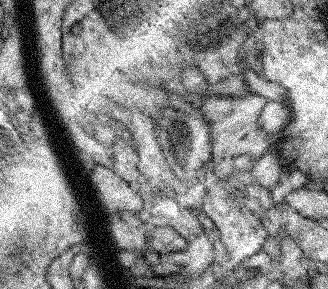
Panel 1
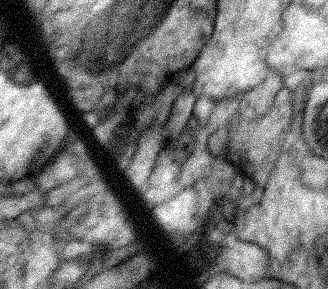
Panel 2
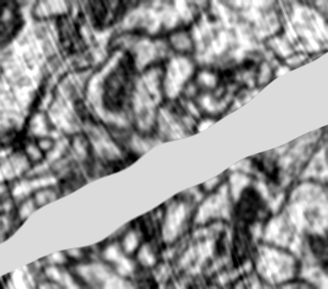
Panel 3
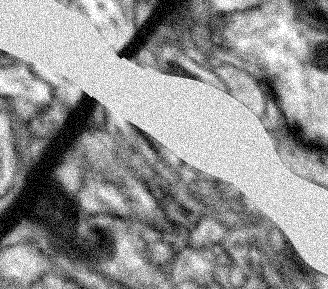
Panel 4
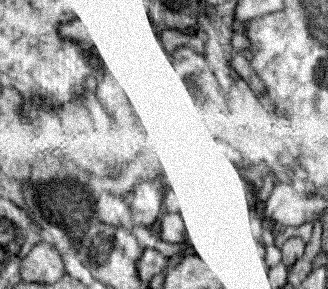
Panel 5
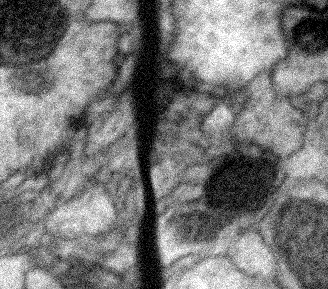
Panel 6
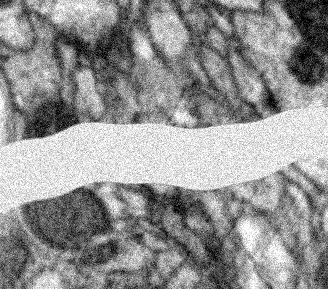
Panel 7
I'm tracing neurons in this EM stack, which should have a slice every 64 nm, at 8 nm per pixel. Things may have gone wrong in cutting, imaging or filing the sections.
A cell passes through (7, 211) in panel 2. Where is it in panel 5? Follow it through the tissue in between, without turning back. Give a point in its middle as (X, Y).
(321, 161)

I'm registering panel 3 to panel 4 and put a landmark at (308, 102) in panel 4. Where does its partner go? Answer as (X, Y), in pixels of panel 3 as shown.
(0, 110)

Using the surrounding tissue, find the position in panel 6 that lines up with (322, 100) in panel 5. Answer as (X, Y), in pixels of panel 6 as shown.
(32, 105)

